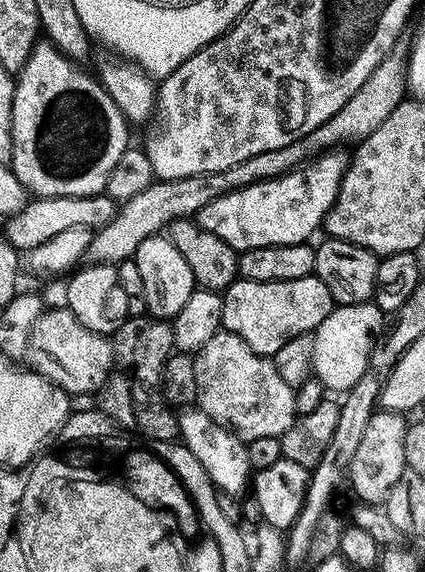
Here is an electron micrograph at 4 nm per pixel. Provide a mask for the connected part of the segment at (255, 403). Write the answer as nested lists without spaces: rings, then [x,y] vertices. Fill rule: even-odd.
[[[218,334],[203,349],[199,360],[201,378],[200,407],[223,427],[236,432],[248,442],[255,438],[281,437],[297,419],[295,390],[279,378],[272,359],[255,354],[238,336]]]

